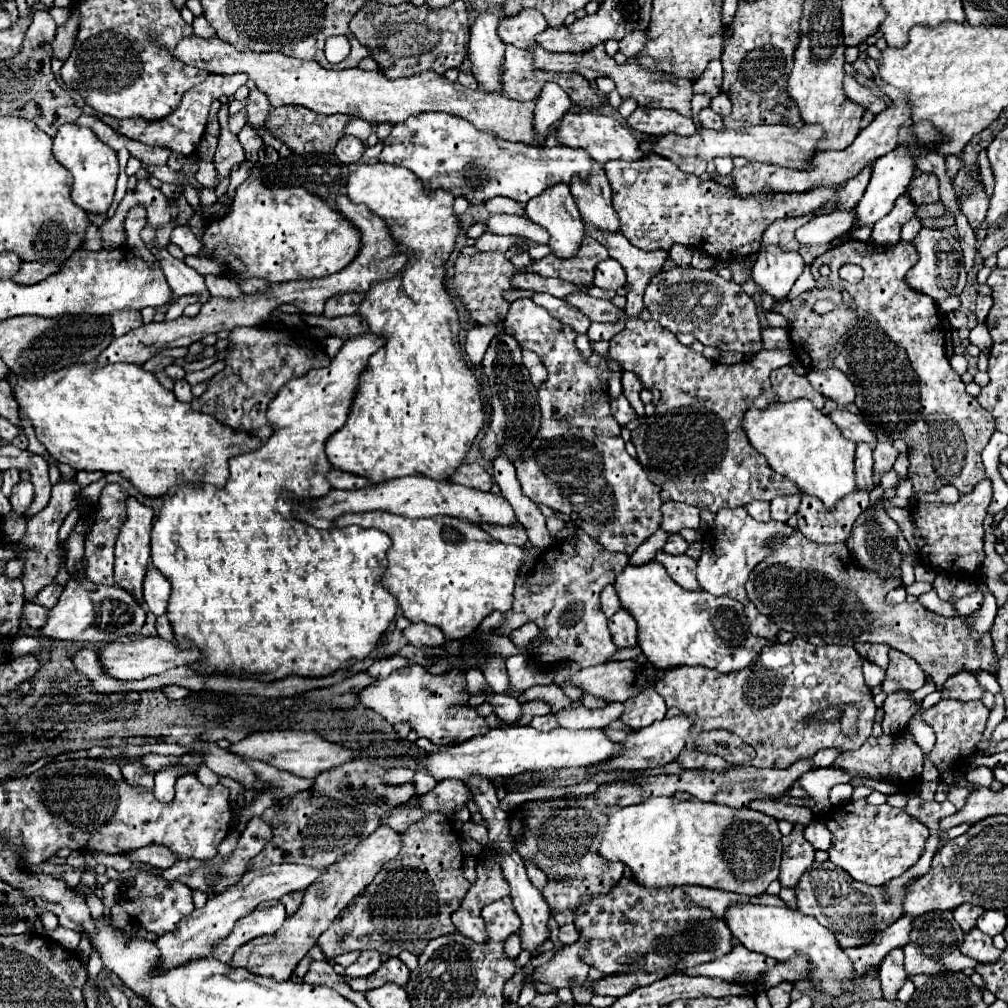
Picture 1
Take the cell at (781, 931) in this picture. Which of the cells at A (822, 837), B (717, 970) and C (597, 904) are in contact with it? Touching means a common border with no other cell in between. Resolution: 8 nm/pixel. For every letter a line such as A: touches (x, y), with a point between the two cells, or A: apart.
A: apart
B: touches (756, 951)
C: touches (729, 929)

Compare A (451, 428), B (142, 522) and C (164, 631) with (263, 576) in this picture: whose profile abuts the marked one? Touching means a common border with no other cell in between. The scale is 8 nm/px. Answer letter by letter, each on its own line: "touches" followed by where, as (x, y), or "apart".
A: touches (355, 395)
B: touches (150, 539)
C: touches (171, 626)

